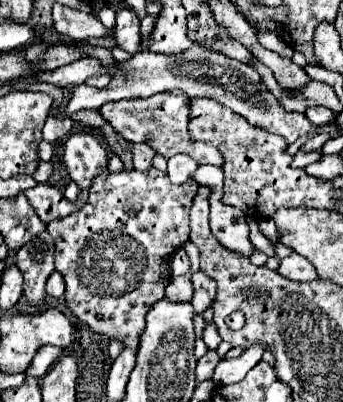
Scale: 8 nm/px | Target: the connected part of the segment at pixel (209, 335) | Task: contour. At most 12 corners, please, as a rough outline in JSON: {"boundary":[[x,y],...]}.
{"boundary":[[205,323],[203,341],[209,349],[221,343],[213,323]]}

